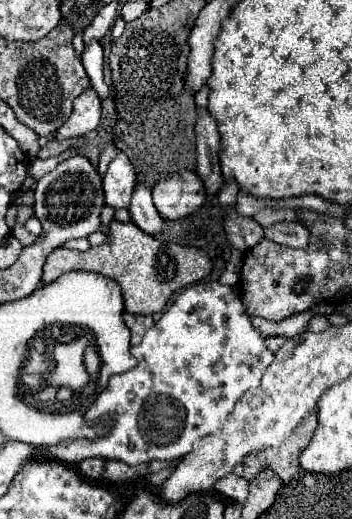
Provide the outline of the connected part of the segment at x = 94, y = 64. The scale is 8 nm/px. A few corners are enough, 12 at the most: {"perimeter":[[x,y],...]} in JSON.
{"perimeter":[[97,40],[85,44],[81,60],[95,92],[107,98],[103,82],[103,48]]}

